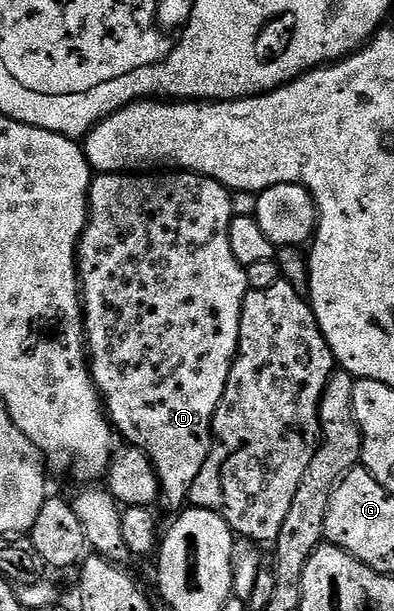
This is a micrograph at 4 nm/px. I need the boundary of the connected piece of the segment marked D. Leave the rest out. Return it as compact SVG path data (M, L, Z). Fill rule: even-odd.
M155 171L150 175L143 173L100 173L94 178L91 184L91 208L87 218L87 229L83 232L83 239L79 242L79 275L81 278L81 292L83 295L83 324L87 327L87 351L89 354L89 364L91 366L91 377L95 381L95 386L99 389L99 395L103 399L104 406L107 410L108 418L118 436L123 437L128 446L136 449L142 449L148 457L151 458L153 467L159 476L161 486L161 505L167 509L179 511L188 504L191 496L191 485L201 475L201 467L205 467L205 459L211 453L213 444L213 434L211 431L211 421L215 417L217 407L221 403L221 395L225 395L225 387L229 379L229 371L235 362L235 356L239 354L239 332L241 331L241 311L243 310L243 301L247 298L249 286L247 284L247 270L245 266L237 259L237 255L231 246L231 236L229 227L231 226L232 217L236 216L234 203L232 201L232 190L226 189L220 181L209 179L200 173L184 173L182 171Z

